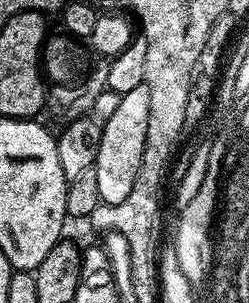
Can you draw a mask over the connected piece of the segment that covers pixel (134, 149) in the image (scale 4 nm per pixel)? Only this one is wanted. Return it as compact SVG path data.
M145 86L120 95L114 116L103 119L102 144L98 148L95 172L98 176L100 201L105 207L117 206L130 196L134 176L142 164L142 148L146 144L146 124L150 120L150 92Z

